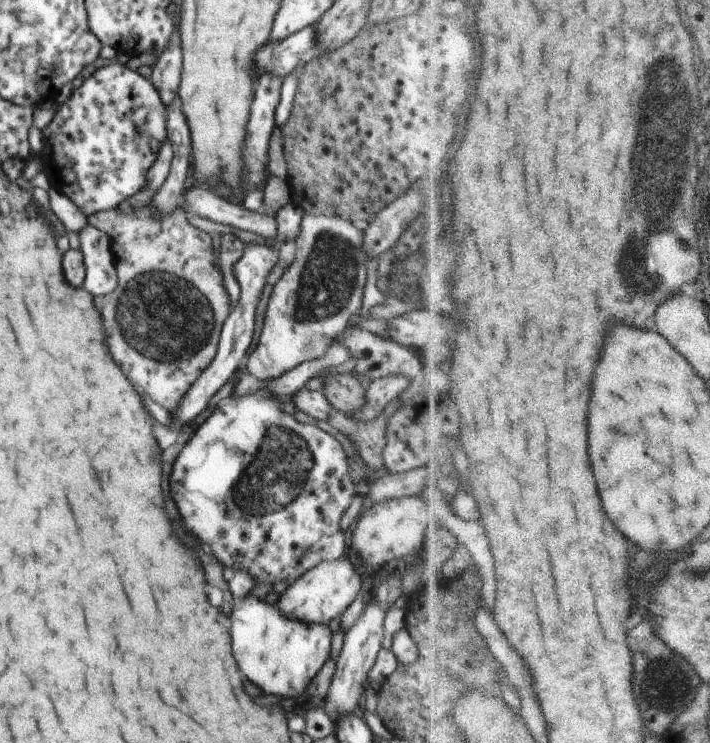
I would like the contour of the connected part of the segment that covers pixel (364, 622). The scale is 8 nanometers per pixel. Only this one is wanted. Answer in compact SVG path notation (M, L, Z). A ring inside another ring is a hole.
M373 597L373 600L362 610L362 615L356 620L356 624L344 632L342 652L336 661L336 672L323 701L324 710L334 720L334 725L338 722L338 716L352 714L358 708L362 694L365 694L368 672L374 666L376 656L382 649L384 620L387 615L382 604Z

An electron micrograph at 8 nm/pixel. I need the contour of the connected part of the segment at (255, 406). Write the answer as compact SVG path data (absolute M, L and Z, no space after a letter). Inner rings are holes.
M268 388L254 392L254 394L248 394L248 396L242 396L242 398L231 396L228 403L216 408L199 426L200 428L194 432L189 442L184 446L184 450L178 454L174 468L172 468L172 476L170 476L172 498L176 502L180 516L182 516L184 530L188 534L192 534L194 538L198 538L200 542L204 542L206 546L210 546L216 559L220 560L225 568L246 570L254 578L256 585L264 584L270 587L278 582L288 582L290 585L294 580L298 580L304 572L318 566L320 562L338 560L344 555L345 534L340 528L340 520L344 518L346 510L352 504L352 498L356 494L355 485L352 476L350 476L350 460L340 442L318 427L311 427L308 424L298 422L292 414L280 409L281 404L276 398L276 392L270 392Z

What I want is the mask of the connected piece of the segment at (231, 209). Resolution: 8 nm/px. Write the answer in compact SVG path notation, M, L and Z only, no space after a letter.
M192 186L183 193L182 206L190 215L200 216L212 222L222 222L232 228L253 232L262 242L275 240L278 226L276 218L262 212L247 210L241 204L233 204L214 196L208 188Z

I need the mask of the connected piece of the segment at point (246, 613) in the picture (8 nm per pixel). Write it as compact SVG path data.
M248 594L242 600L242 608L232 612L232 628L230 628L232 630L232 650L234 650L234 658L238 662L238 668L264 694L274 694L278 698L284 698L287 705L300 701L298 698L302 694L306 694L310 680L318 674L320 668L330 658L332 630L328 624L306 624L300 620L290 620L278 610L277 603L269 604L263 597Z

